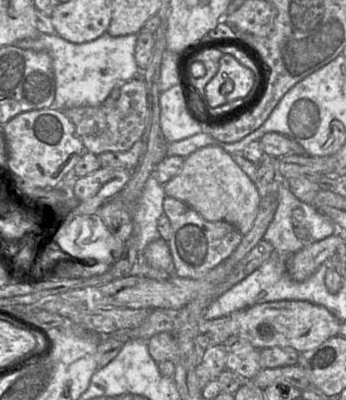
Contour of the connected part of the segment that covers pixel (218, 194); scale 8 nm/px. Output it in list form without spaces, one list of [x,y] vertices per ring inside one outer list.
[[[211,145],[200,148],[184,158],[181,171],[163,185],[166,196],[178,199],[197,211],[209,222],[225,221],[233,225],[241,235],[251,229],[257,216],[261,197],[253,181],[233,160],[230,153],[219,146]]]

